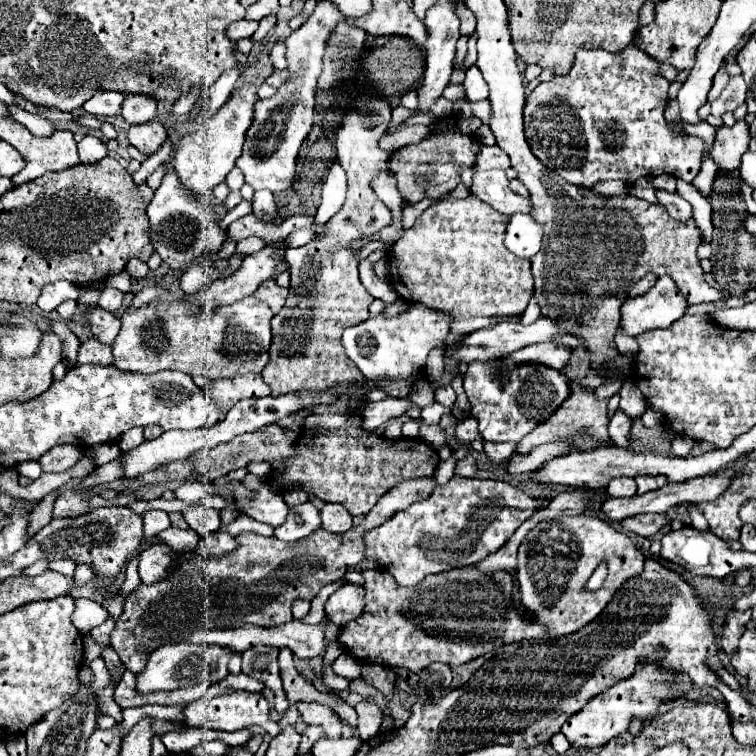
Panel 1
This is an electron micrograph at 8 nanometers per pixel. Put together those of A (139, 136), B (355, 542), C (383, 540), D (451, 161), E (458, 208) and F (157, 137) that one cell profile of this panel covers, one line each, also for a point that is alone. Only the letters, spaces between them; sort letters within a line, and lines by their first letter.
A F
B
C
D
E

